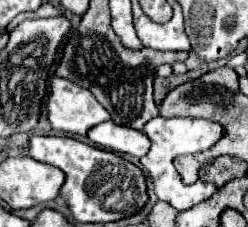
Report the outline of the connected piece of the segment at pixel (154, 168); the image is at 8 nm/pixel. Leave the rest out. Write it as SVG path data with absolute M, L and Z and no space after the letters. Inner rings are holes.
M154 117L152 121L148 121L144 125L144 135L150 139L150 151L140 159L142 169L146 175L150 175L152 185L154 185L154 193L158 195L160 201L166 201L168 205L172 205L178 211L190 209L196 203L208 199L212 193L216 193L216 185L212 183L204 183L204 181L196 181L194 185L184 185L184 181L180 179L178 171L172 165L172 159L176 155L194 154L209 149L220 137L222 137L222 127L214 121L206 121L206 119L190 119L190 117L172 117L172 119L164 119L164 117Z

